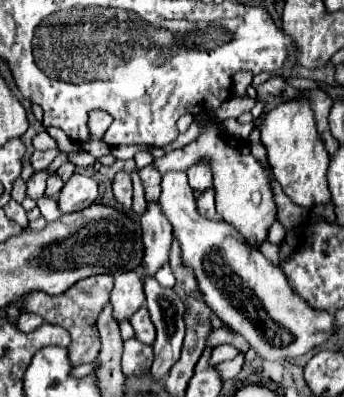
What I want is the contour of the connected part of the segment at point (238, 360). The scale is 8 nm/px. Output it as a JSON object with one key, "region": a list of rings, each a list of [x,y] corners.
{"region":[[[239,353],[235,359],[231,359],[231,361],[227,361],[227,363],[219,363],[217,369],[219,369],[219,373],[221,373],[221,379],[223,379],[223,381],[233,379],[233,377],[241,371],[243,361],[245,361],[245,353]]]}

